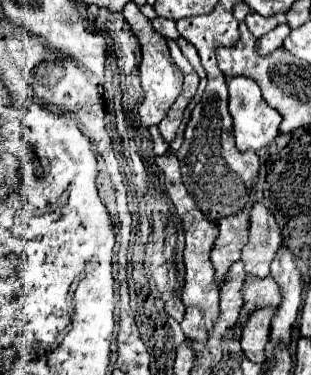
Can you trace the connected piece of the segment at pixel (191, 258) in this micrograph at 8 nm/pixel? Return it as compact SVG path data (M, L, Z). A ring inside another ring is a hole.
M168 150L164 156L156 156L156 164L166 176L166 192L170 196L172 204L176 206L176 212L182 220L182 228L184 228L184 236L186 236L186 248L184 248L184 264L186 264L184 282L186 284L182 288L182 302L186 306L186 314L184 314L184 320L180 326L182 326L186 338L190 338L194 342L206 342L208 330L212 328L214 318L218 318L218 284L214 282L214 268L210 262L210 250L214 246L214 238L218 236L218 224L210 222L206 218L206 214L202 214L202 210L198 210L198 204L184 188L176 152Z

